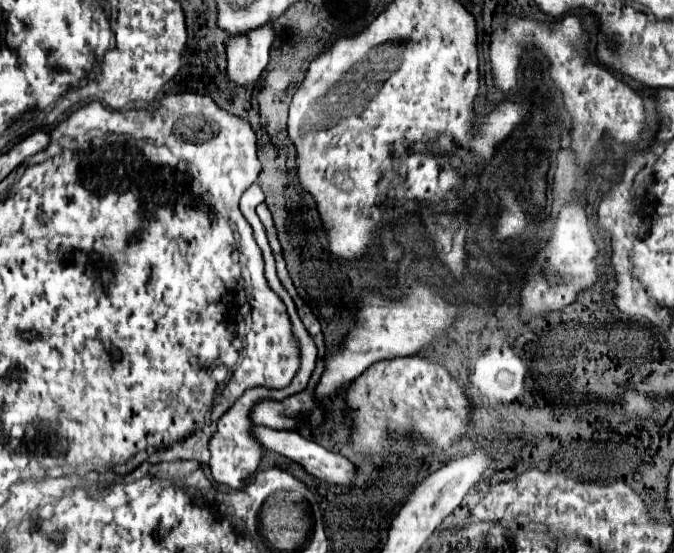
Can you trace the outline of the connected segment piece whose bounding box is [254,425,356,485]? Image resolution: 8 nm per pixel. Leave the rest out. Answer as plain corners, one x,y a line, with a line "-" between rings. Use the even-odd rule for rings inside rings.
254,427
254,437
258,437
258,441
266,447
266,449
272,449
276,453
282,453
290,459
294,459
296,463
300,463
308,473
312,473
314,477
326,481
326,483
332,483
332,485
350,485
354,483
356,479
356,465
352,461
348,461
344,455
340,453
332,453
328,449
324,449
322,445
310,441
310,439
304,439
298,431
286,431
286,429
268,429
268,427

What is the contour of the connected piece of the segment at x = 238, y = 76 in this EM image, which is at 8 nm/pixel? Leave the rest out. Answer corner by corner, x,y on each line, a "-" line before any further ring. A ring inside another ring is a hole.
268,21
258,29
232,35
226,43
230,81
236,85
256,81
264,71
264,67
268,65
272,41
274,41
272,21

